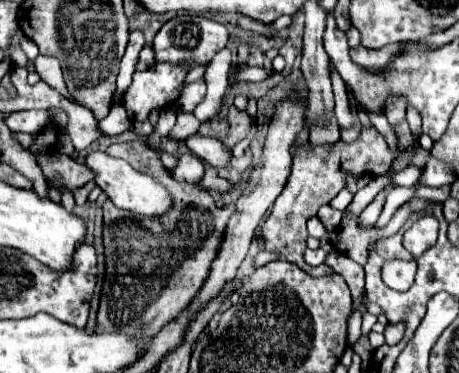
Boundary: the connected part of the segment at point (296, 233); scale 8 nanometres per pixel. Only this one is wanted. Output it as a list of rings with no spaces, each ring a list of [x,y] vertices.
[[[400,123],[396,129],[396,135],[400,139],[400,151],[392,153],[382,137],[382,133],[378,133],[374,127],[366,129],[362,127],[362,135],[358,141],[346,145],[344,141],[332,145],[332,147],[316,147],[310,149],[310,145],[304,145],[298,149],[298,153],[294,155],[294,165],[292,165],[292,173],[288,177],[286,187],[282,189],[280,197],[274,203],[274,209],[270,213],[270,217],[266,219],[266,223],[262,225],[262,239],[264,239],[264,249],[266,251],[278,251],[282,253],[282,259],[296,263],[300,269],[304,269],[306,273],[320,277],[320,275],[334,275],[334,271],[328,265],[318,265],[312,267],[304,261],[304,251],[308,249],[306,245],[306,221],[318,213],[318,209],[322,205],[326,205],[334,195],[340,193],[340,189],[344,187],[344,177],[348,173],[384,173],[390,169],[392,161],[406,149],[412,145],[412,135],[408,129],[408,123]]]

